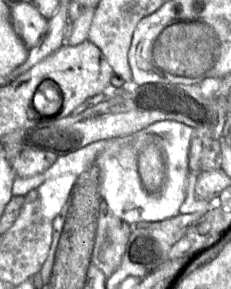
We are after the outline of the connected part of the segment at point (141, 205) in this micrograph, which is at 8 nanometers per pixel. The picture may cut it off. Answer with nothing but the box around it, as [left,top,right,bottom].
[91,120,195,225]

